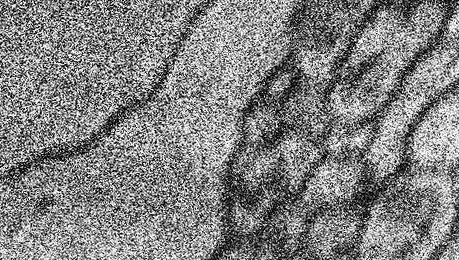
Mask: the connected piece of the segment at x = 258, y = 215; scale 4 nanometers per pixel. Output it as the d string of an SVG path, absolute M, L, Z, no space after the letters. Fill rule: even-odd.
M283 132L262 146L245 146L237 151L229 169L228 229L237 234L255 236L267 224L267 216L296 199L311 168L319 164L323 146L318 139Z

